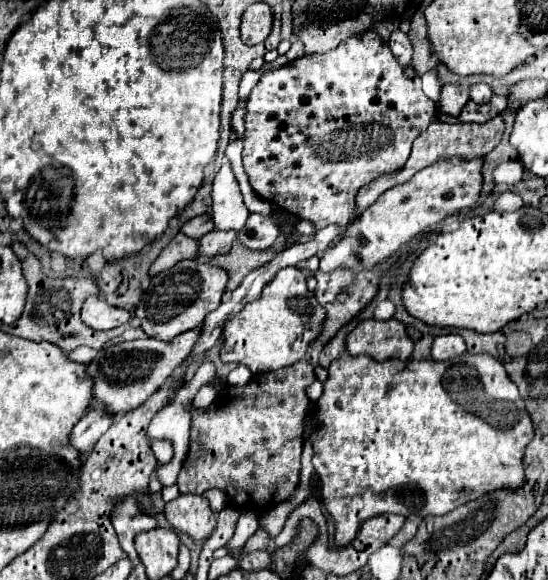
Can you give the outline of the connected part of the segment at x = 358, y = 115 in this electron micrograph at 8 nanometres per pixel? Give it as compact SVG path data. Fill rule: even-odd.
M365 32L361 38L347 38L339 48L323 52L323 54L311 54L311 56L303 56L297 58L289 64L285 64L283 68L275 70L275 72L267 72L261 76L261 80L257 82L257 86L251 90L249 96L249 104L247 104L247 116L245 116L245 148L243 148L243 168L249 176L249 184L251 188L269 202L275 202L277 206L285 208L289 214L293 214L295 218L301 220L311 220L315 222L319 228L329 226L329 224L339 224L339 226L347 226L347 220L355 208L355 196L359 192L361 186L365 186L367 182L383 176L383 174L391 174L395 170L403 168L403 162L407 162L409 152L411 152L411 144L413 140L427 130L427 126L433 122L435 118L435 102L431 102L431 98L427 98L421 90L421 78L417 76L417 72L413 70L413 66L399 66L397 60L393 58L389 46L375 34L375 32Z

